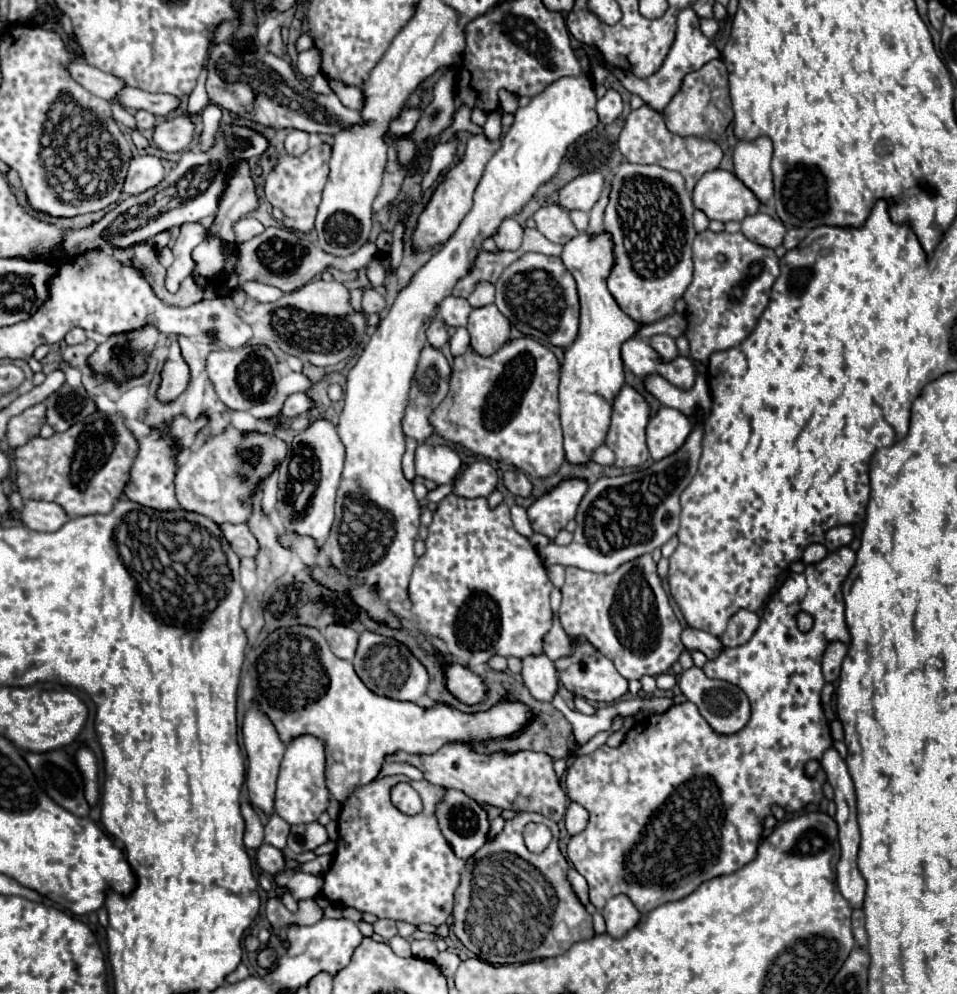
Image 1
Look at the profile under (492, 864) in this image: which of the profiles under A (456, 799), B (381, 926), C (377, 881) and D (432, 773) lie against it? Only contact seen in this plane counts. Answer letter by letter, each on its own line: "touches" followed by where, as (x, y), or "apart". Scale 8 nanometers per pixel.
A: touches (477, 850)
B: apart
C: touches (457, 886)
D: touches (540, 814)

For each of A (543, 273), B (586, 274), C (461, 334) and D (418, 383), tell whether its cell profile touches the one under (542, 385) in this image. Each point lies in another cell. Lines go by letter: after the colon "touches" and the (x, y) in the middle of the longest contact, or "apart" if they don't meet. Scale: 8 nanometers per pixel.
A: touches (528, 336)
B: touches (558, 399)
C: touches (461, 353)
D: touches (442, 399)

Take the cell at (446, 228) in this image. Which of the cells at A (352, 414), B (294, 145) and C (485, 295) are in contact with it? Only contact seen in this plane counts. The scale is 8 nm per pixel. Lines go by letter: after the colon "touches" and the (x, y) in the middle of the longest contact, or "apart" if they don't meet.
A: touches (474, 191)
B: apart
C: apart

